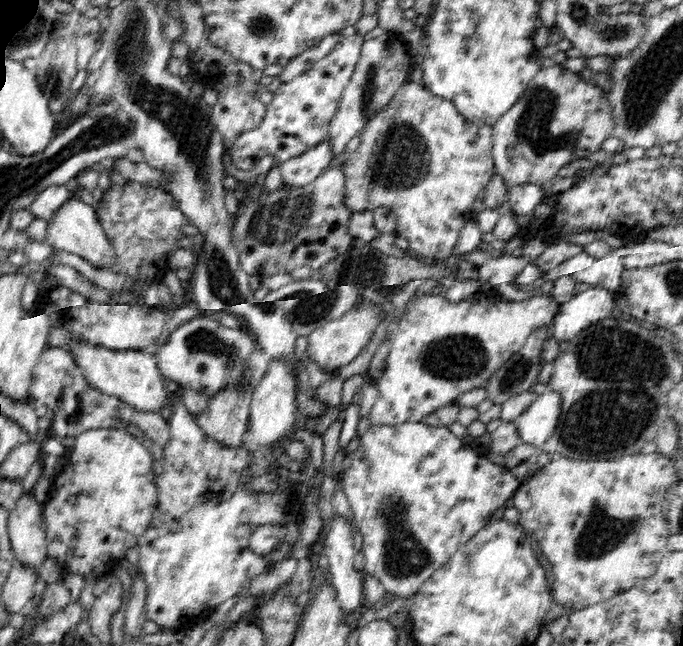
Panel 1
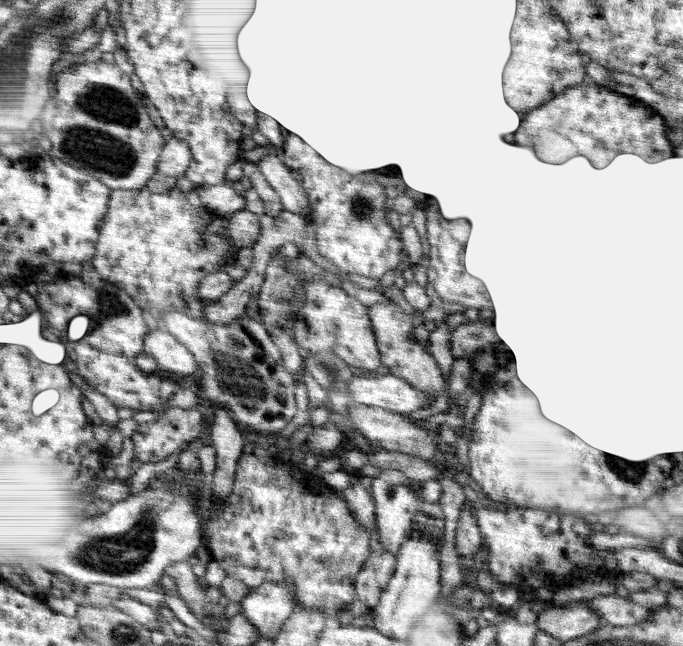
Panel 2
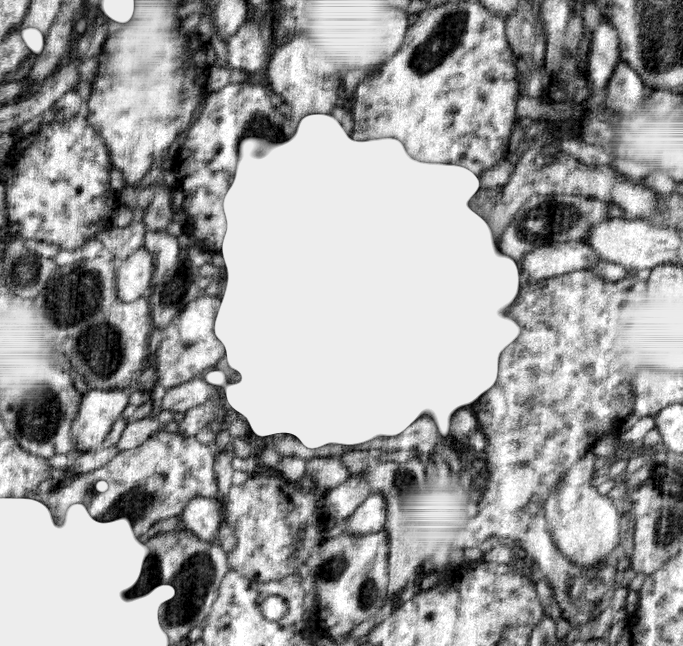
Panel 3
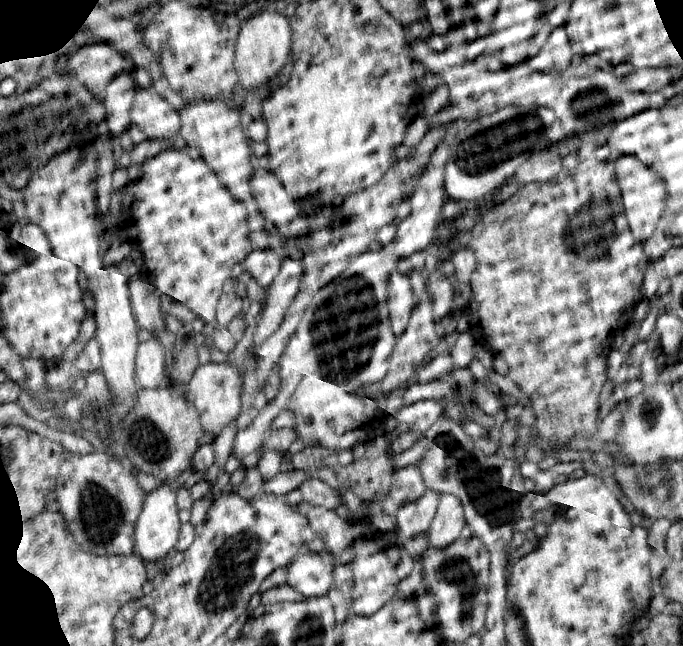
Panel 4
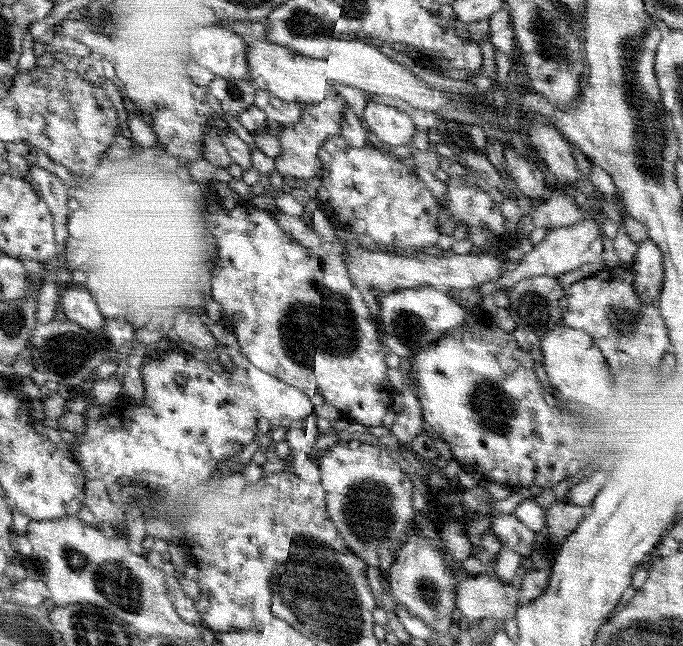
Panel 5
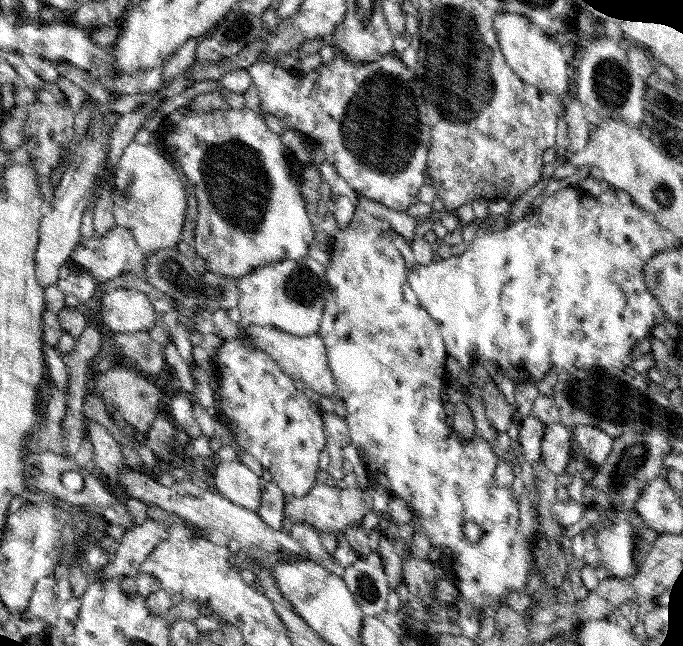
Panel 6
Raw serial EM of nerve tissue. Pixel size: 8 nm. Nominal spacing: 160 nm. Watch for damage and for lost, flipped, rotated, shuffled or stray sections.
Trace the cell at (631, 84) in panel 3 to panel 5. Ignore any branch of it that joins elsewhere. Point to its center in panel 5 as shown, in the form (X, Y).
(484, 596)

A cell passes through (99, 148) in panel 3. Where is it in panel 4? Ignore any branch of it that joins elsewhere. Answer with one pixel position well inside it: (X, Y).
(42, 304)

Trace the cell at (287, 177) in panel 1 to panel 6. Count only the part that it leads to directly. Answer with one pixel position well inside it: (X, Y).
(595, 444)

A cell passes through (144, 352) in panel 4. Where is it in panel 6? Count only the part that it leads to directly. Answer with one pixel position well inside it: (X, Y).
(234, 480)

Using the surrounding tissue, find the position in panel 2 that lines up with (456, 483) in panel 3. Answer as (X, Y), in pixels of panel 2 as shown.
(173, 424)

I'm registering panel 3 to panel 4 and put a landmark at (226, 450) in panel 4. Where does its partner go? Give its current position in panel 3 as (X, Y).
(178, 389)

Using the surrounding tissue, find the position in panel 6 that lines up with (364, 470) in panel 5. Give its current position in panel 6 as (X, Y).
(375, 167)

